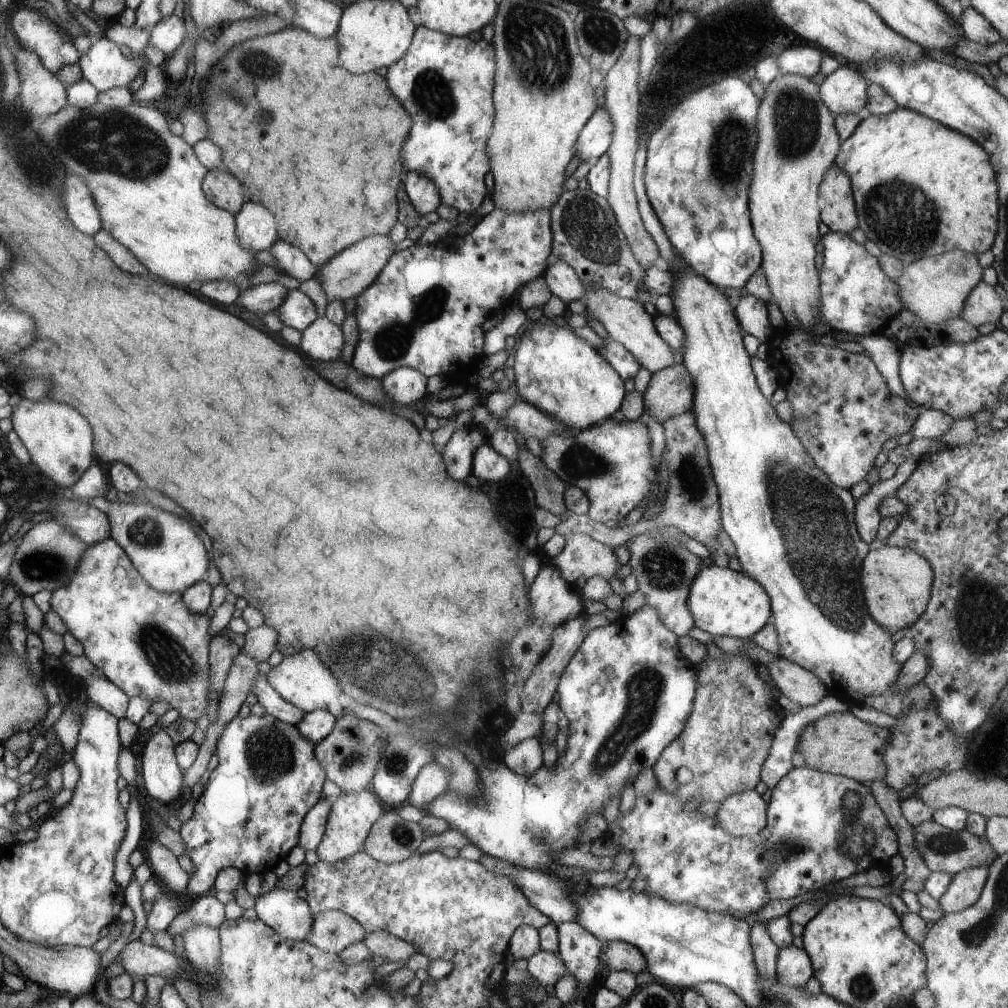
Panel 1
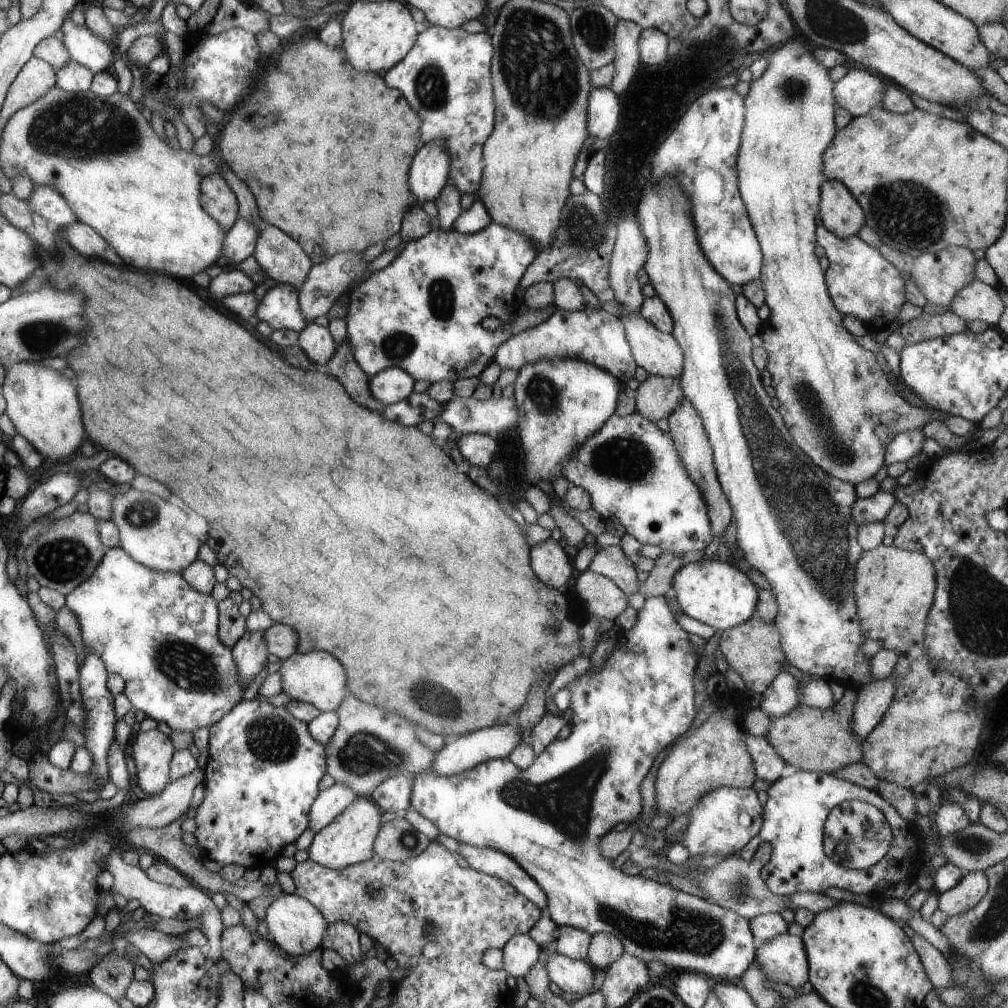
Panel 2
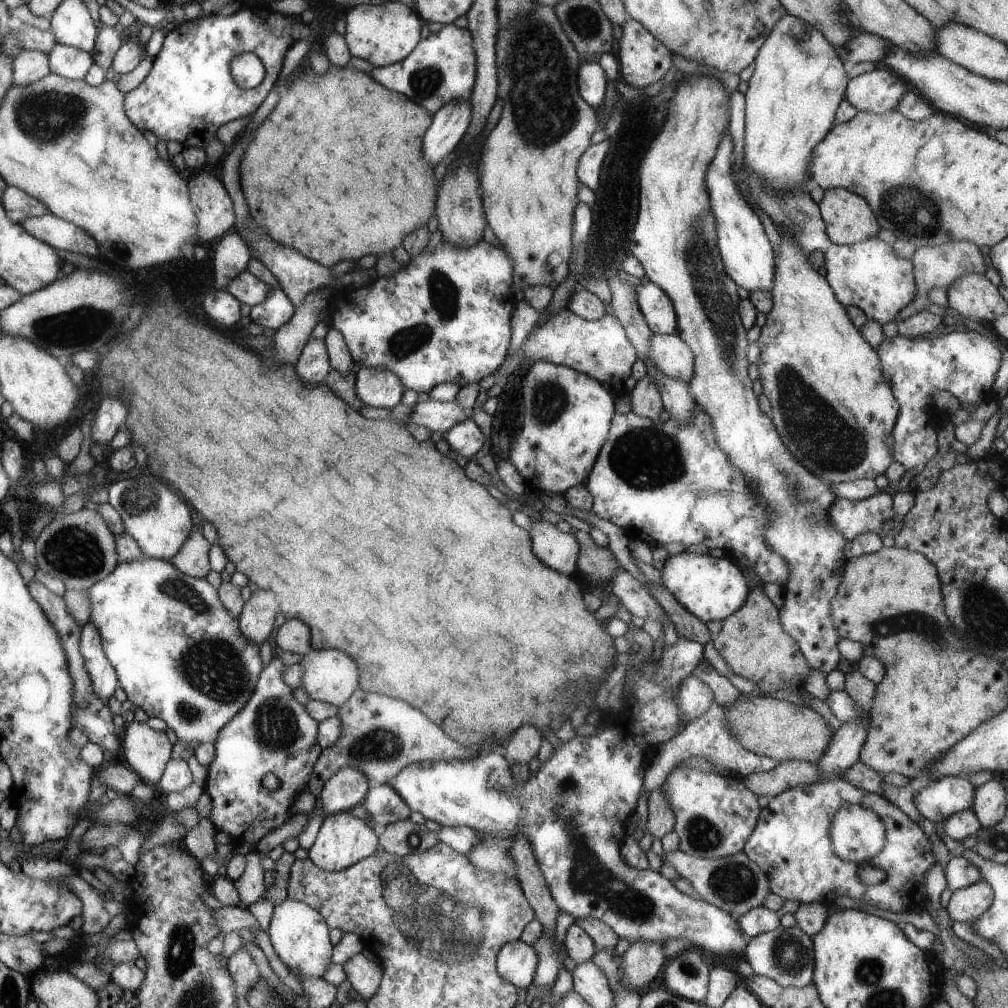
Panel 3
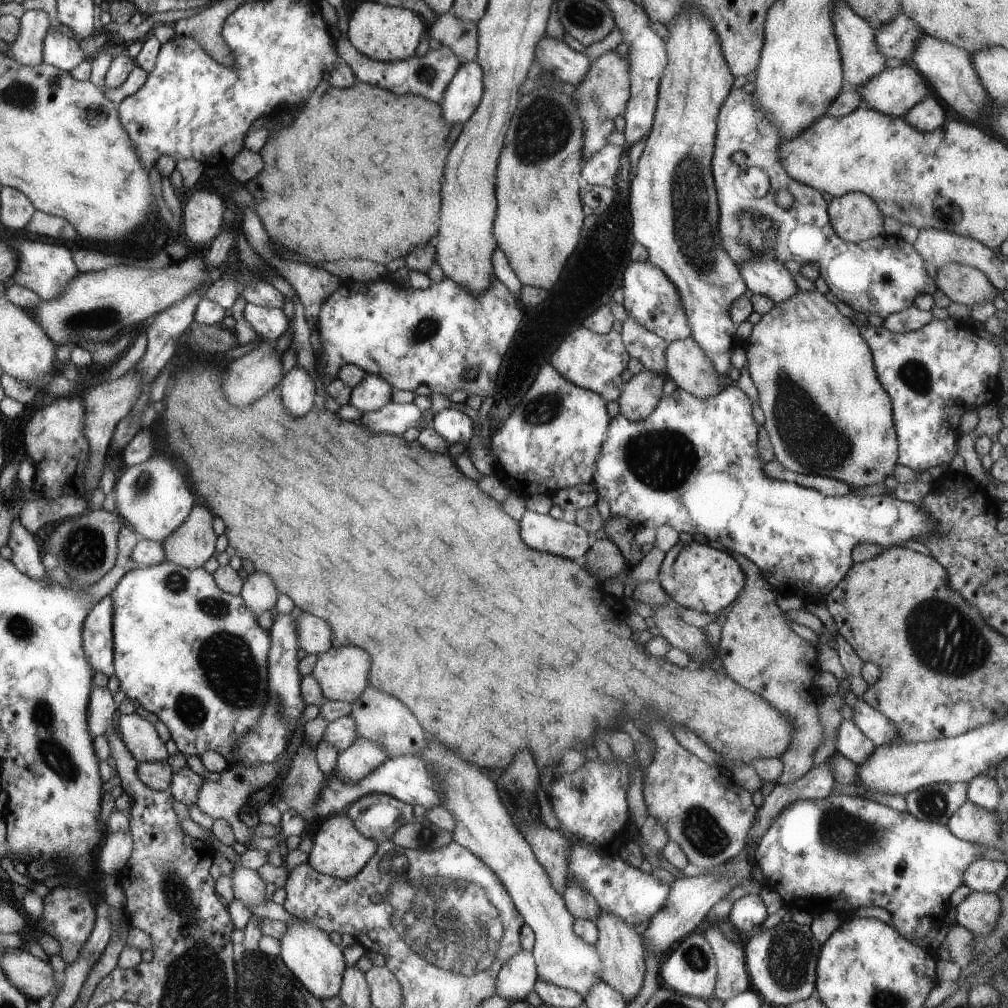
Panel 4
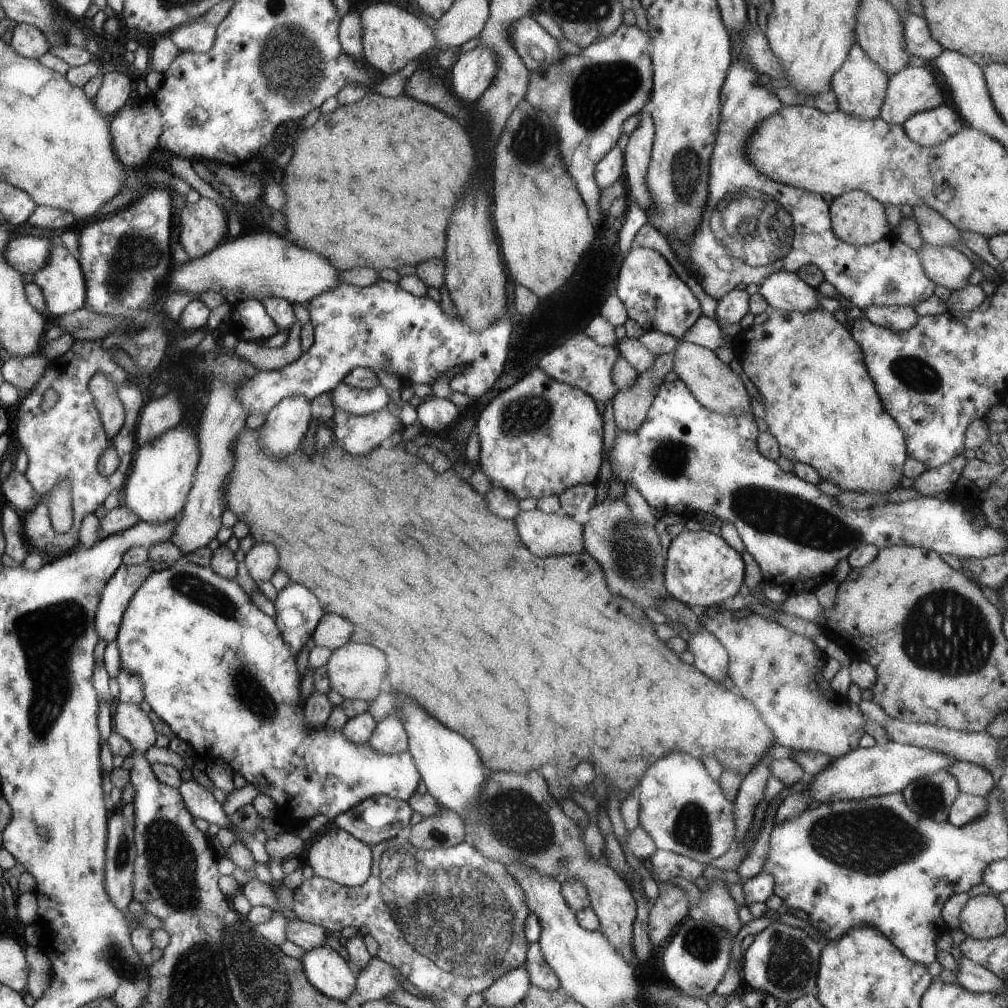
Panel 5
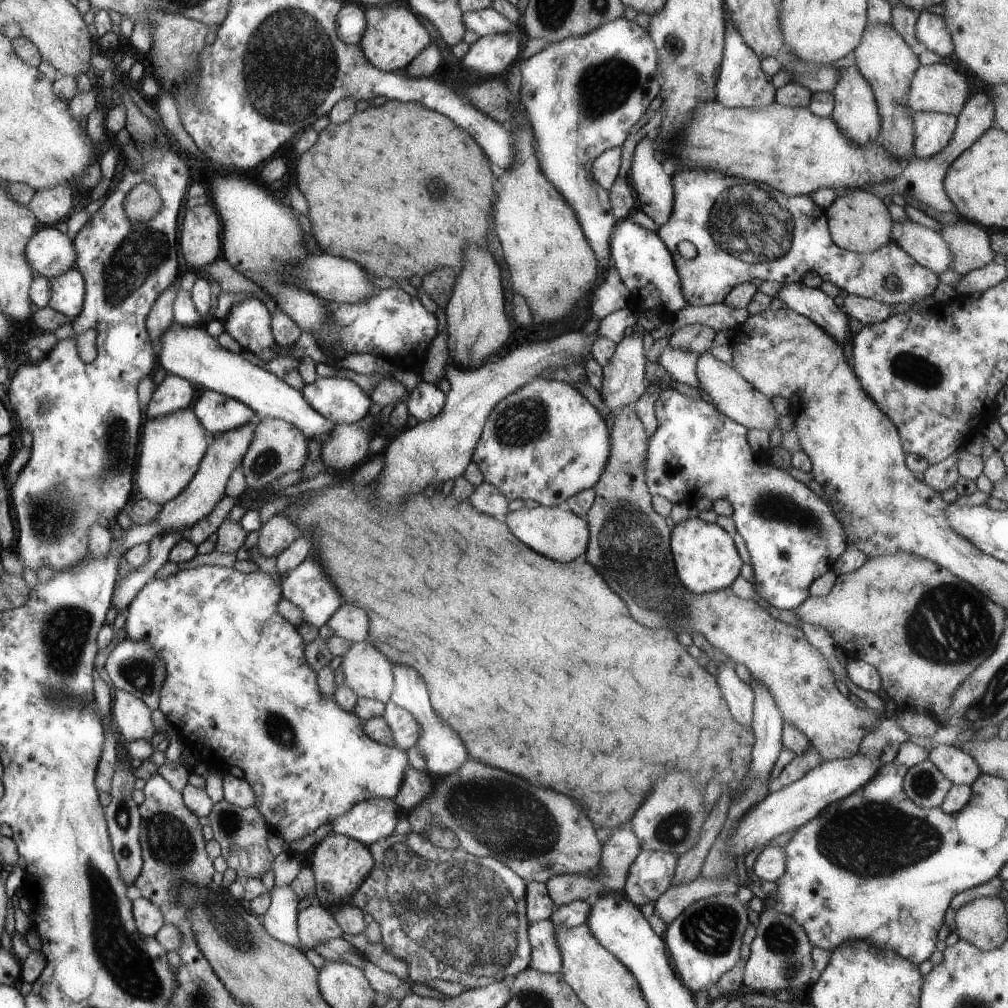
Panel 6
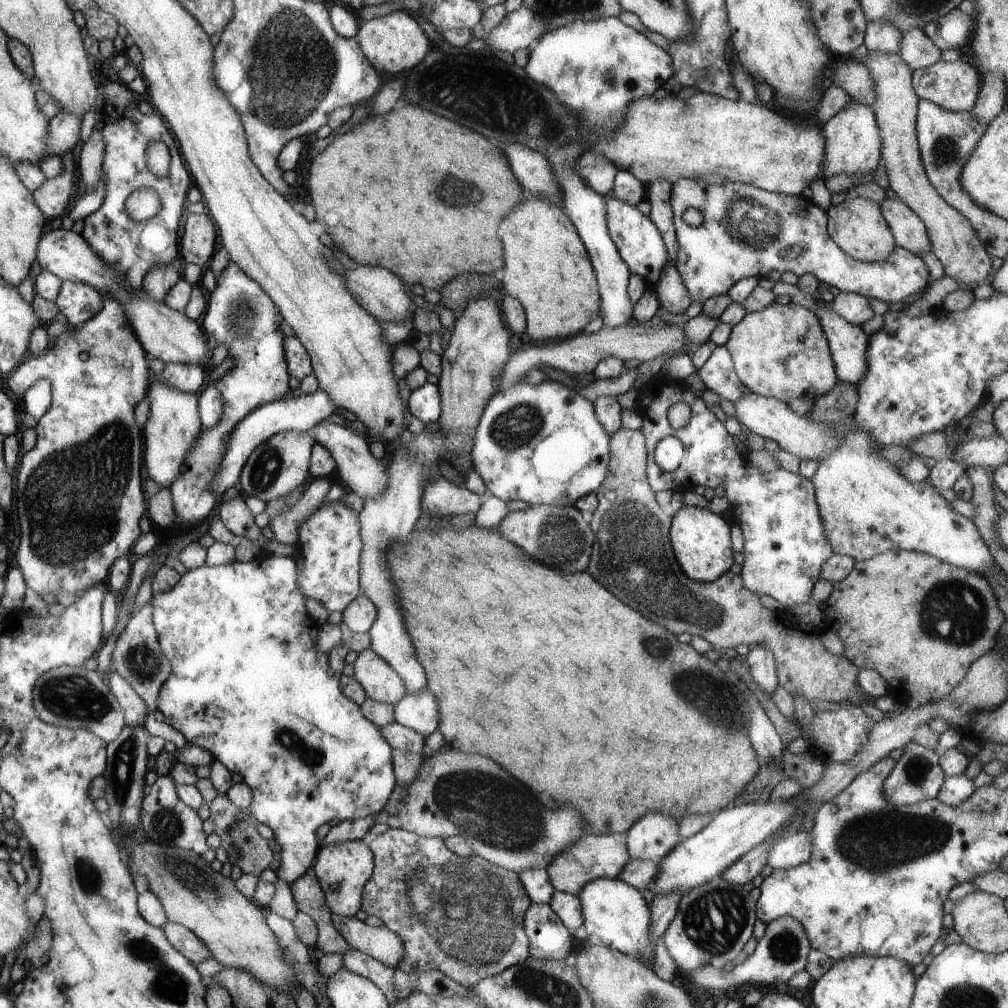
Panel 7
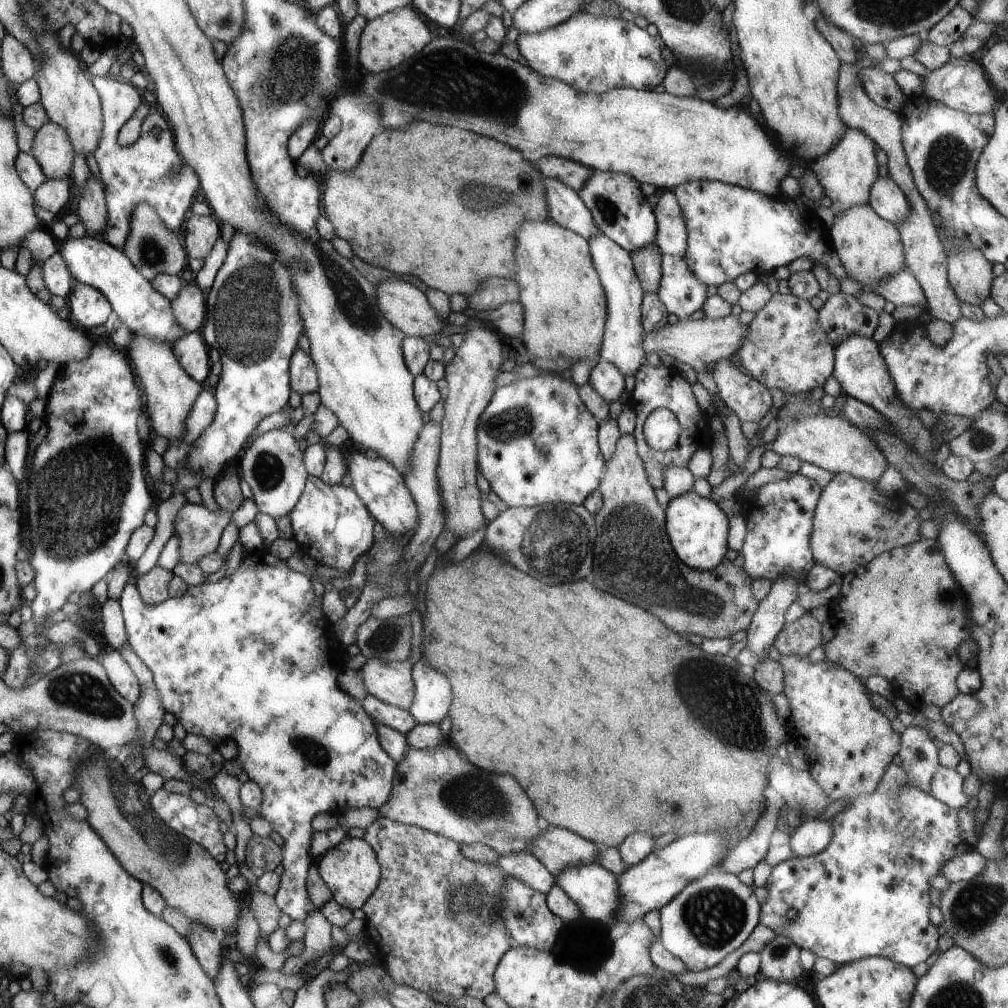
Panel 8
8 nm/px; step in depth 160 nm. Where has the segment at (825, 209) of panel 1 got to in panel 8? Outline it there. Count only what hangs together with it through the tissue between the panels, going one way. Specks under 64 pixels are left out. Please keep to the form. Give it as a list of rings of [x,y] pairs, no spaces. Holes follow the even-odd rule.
[[[856,205],[845,214],[835,215],[829,231],[833,249],[837,252],[845,273],[868,290],[905,268],[905,252],[897,226],[878,216],[870,205]]]

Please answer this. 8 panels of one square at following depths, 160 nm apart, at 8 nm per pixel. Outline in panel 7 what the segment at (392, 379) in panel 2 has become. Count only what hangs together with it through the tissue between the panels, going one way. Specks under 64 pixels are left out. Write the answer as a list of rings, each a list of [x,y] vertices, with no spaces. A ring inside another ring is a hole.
[[[319,388],[313,393],[302,394],[298,398],[288,395],[286,398],[265,404],[262,407],[258,407],[256,411],[250,412],[233,431],[229,440],[229,448],[225,452],[223,462],[221,463],[221,470],[213,481],[213,489],[217,494],[217,500],[221,499],[222,495],[230,487],[235,486],[239,482],[238,477],[240,476],[240,472],[242,472],[246,460],[248,460],[248,457],[257,446],[260,446],[263,442],[267,442],[268,439],[279,432],[309,432],[315,425],[328,418],[331,414],[334,414],[336,409],[337,405],[330,400],[327,392]]]

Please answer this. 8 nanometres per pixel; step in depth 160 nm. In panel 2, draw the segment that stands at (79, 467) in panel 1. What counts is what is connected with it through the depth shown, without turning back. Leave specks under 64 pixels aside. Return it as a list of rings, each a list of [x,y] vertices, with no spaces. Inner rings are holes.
[[[13,362],[5,368],[1,394],[6,403],[5,413],[14,423],[17,433],[42,452],[44,460],[64,463],[80,453],[78,446],[84,438],[84,424],[76,392],[78,390],[70,380],[40,362]]]

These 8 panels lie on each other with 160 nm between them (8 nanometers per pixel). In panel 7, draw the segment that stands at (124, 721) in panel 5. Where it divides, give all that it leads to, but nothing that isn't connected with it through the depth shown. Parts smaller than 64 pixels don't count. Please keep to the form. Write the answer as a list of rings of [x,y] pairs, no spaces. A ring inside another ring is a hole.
[[[118,672],[107,673],[110,692],[116,697],[118,704],[123,708],[125,722],[130,725],[145,724],[146,708],[145,700],[135,691],[135,688]]]

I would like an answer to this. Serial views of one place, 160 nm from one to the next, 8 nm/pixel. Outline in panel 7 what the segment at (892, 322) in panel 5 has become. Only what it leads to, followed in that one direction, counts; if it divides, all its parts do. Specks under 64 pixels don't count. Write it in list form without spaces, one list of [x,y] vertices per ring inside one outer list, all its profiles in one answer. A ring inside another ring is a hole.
[[[840,291],[828,302],[829,309],[833,313],[847,320],[850,324],[862,325],[871,319],[875,314],[869,305],[869,298],[856,293]]]

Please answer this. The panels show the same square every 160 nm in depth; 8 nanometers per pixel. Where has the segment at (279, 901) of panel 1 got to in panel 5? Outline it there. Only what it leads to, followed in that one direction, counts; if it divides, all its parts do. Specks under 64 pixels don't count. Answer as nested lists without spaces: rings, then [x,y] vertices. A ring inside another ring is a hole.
[[[329,945],[306,952],[301,960],[314,988],[332,1000],[348,1003],[356,988],[357,979],[350,963]]]

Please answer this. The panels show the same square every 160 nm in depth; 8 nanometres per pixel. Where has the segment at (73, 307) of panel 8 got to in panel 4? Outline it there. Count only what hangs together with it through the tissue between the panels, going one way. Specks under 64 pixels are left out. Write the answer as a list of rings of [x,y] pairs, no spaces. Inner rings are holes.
[[[22,239],[12,242],[15,244],[15,251],[18,251],[19,254],[19,267],[12,277],[19,285],[33,290],[43,301],[57,299],[77,278],[79,271],[72,259],[73,253],[68,245],[60,242],[48,244],[48,242]]]

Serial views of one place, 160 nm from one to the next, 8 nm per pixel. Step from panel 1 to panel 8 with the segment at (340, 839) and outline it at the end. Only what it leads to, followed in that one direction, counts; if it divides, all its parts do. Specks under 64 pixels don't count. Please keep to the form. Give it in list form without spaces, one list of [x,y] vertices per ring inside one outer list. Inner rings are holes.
[[[346,836],[337,847],[326,851],[317,862],[319,875],[332,892],[332,899],[348,910],[362,908],[381,880],[381,865],[371,844],[363,838]]]

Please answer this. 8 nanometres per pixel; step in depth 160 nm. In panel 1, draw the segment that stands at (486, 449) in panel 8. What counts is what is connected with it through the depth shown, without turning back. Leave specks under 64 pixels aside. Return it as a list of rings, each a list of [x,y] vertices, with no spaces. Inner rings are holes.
[[[542,319],[538,322],[527,321],[521,327],[516,338],[522,340],[517,354],[510,360],[514,369],[513,386],[518,390],[520,399],[535,406],[546,415],[551,415],[560,421],[572,433],[576,434],[587,428],[604,423],[606,419],[620,411],[622,400],[626,396],[623,378],[604,360],[589,341],[577,338],[570,330],[553,328],[552,321]]]

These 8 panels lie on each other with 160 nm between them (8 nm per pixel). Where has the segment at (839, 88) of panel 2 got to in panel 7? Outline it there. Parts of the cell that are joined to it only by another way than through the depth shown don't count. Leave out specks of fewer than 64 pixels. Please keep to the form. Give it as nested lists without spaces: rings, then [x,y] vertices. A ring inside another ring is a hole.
[[[940,60],[936,64],[912,71],[912,84],[920,99],[926,99],[951,111],[971,111],[976,104],[980,86],[978,70],[968,62]]]

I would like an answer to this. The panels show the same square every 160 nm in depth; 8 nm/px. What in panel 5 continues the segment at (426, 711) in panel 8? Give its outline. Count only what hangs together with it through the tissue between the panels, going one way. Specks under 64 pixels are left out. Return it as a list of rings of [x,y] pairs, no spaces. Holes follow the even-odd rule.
[[[391,714],[380,719],[368,744],[372,745],[378,752],[390,754],[406,752],[409,742],[401,718]]]

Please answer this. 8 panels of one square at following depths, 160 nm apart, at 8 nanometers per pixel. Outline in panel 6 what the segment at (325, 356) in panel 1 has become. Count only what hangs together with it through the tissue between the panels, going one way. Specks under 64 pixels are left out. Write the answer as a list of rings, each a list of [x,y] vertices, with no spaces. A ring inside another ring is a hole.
[[[262,417],[255,438],[241,462],[242,474],[248,482],[247,486],[251,490],[261,491],[284,474],[300,470],[305,466],[310,455],[309,444],[310,440],[297,425],[290,424],[284,419]]]

